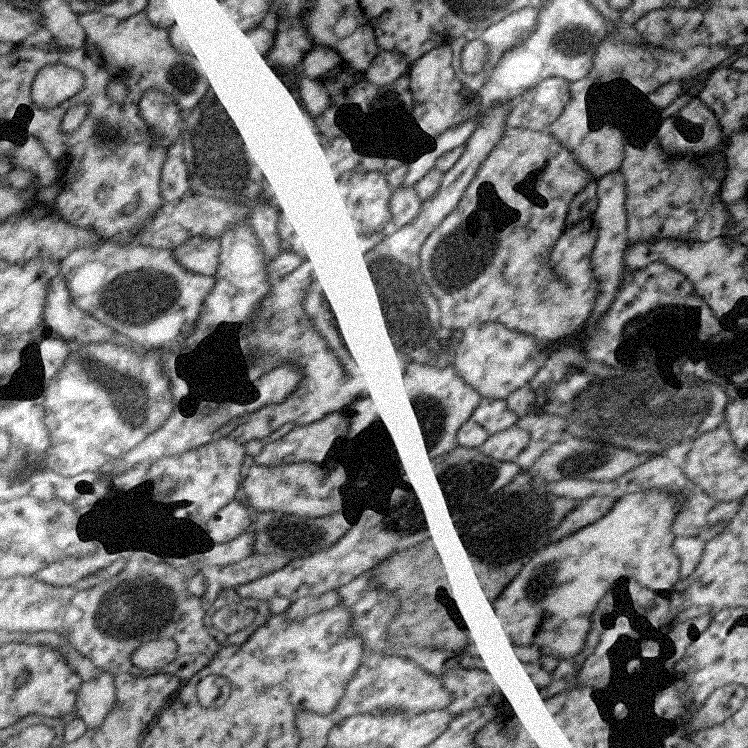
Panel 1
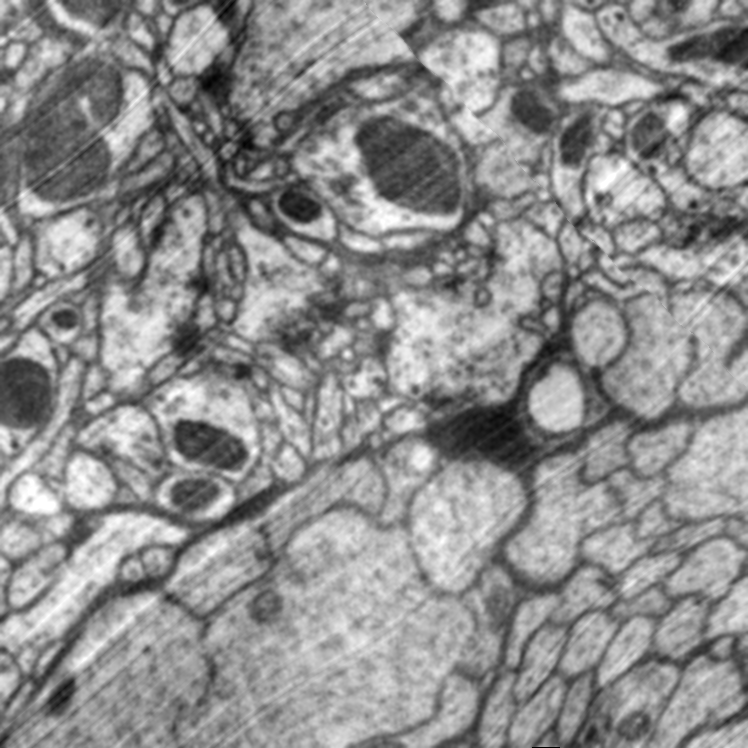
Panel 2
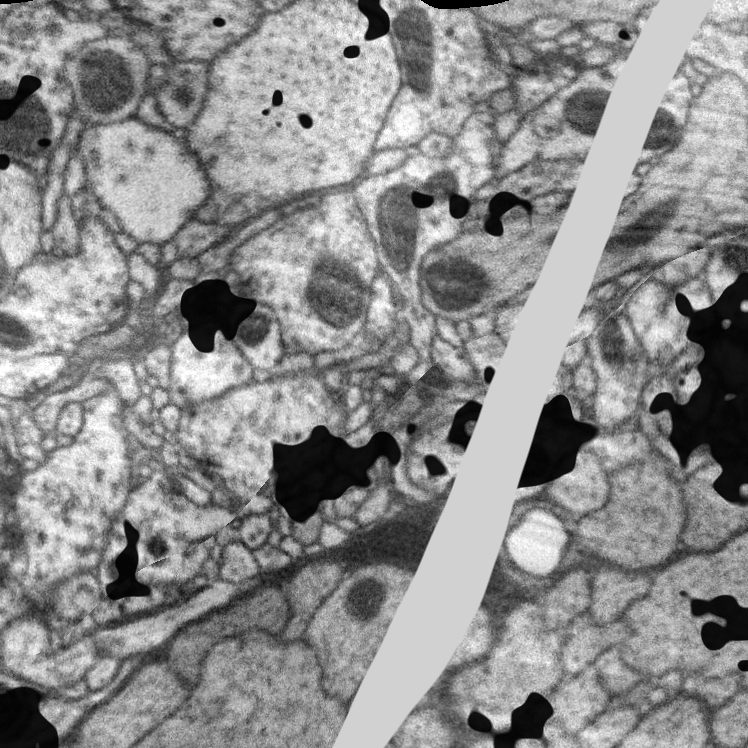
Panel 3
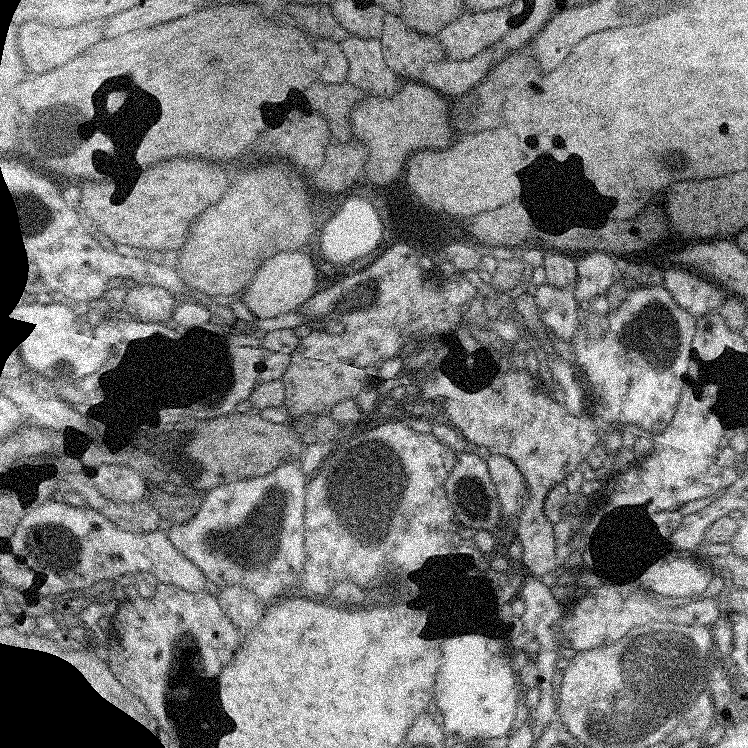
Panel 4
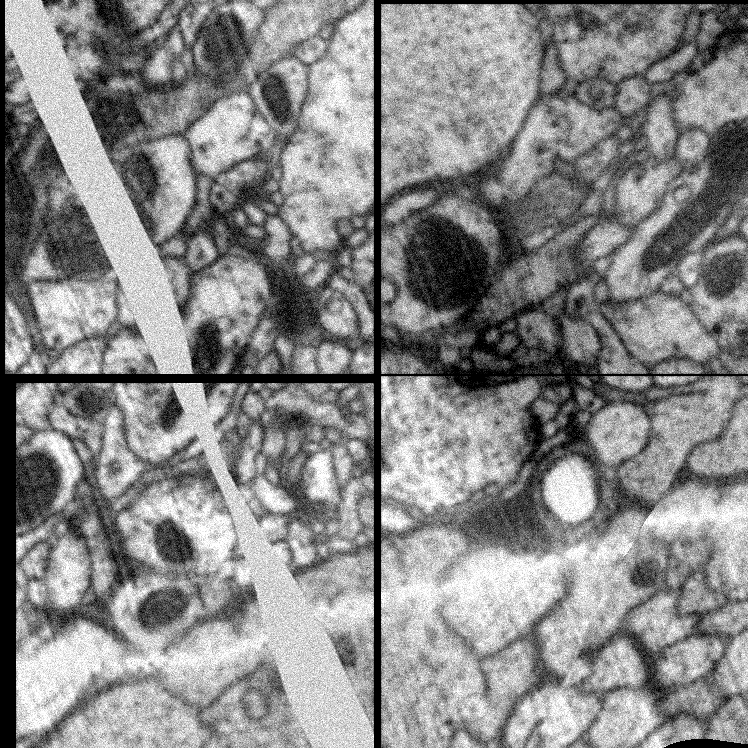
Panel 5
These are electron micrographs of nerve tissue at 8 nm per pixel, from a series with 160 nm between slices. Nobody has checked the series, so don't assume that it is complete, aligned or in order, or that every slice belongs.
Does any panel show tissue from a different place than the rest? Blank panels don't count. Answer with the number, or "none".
1

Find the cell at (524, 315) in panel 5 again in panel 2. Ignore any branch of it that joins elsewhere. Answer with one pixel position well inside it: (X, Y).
(549, 218)

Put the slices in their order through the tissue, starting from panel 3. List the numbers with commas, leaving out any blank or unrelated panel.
3, 4, 2, 5

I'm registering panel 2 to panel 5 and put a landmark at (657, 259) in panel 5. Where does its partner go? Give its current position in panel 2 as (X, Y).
(596, 115)

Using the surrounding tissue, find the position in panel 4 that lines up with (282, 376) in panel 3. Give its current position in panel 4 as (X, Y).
(465, 435)

